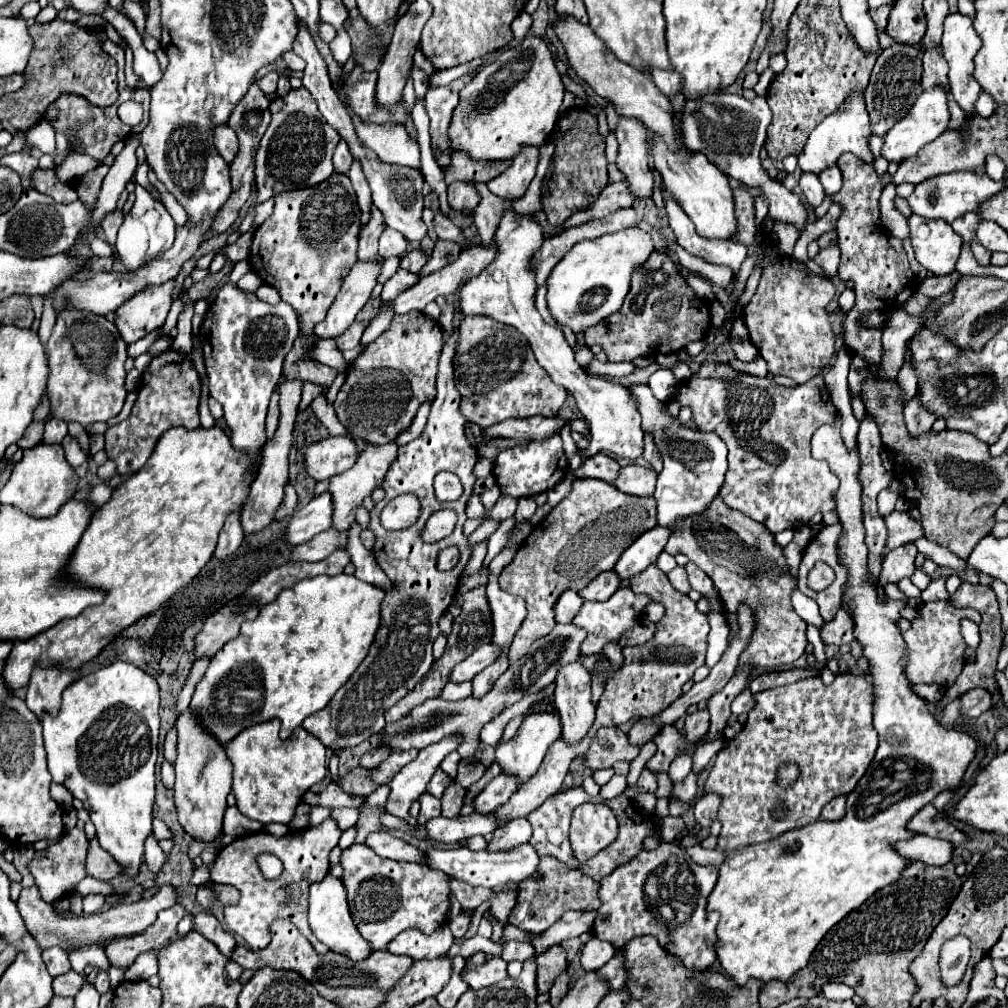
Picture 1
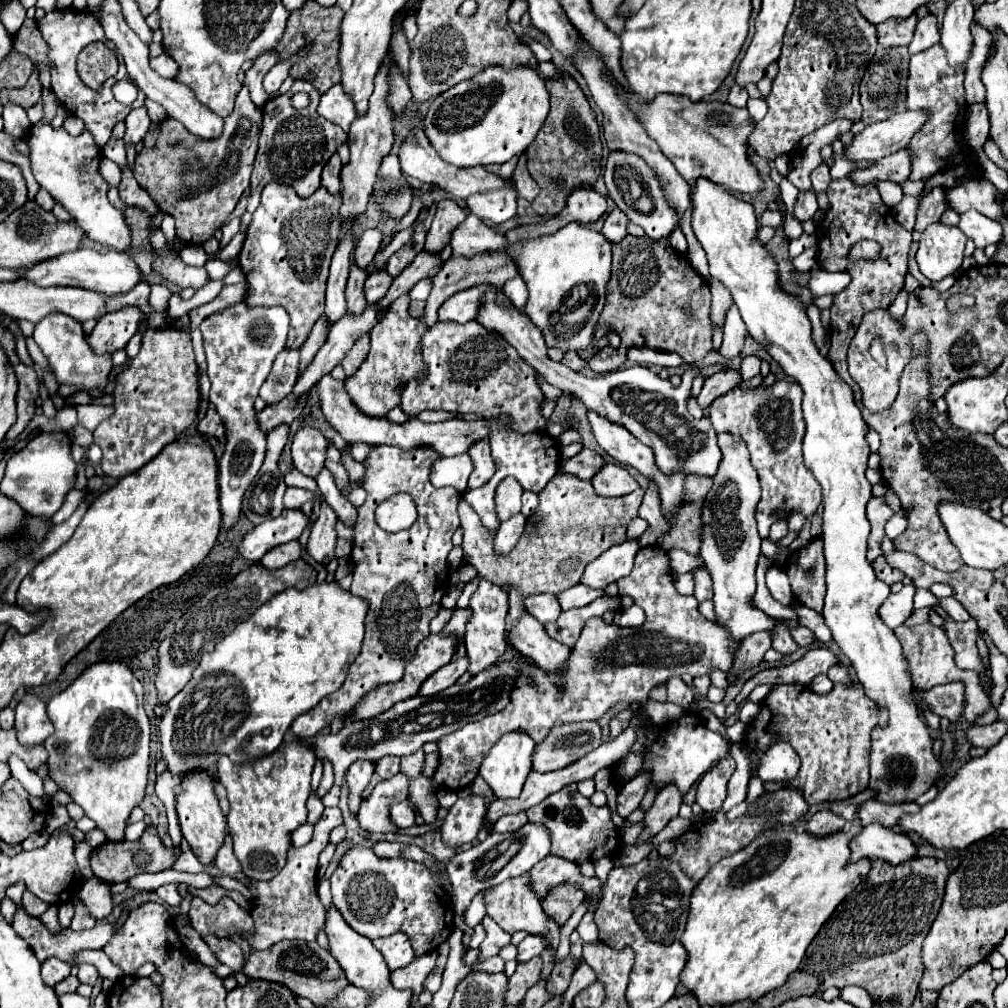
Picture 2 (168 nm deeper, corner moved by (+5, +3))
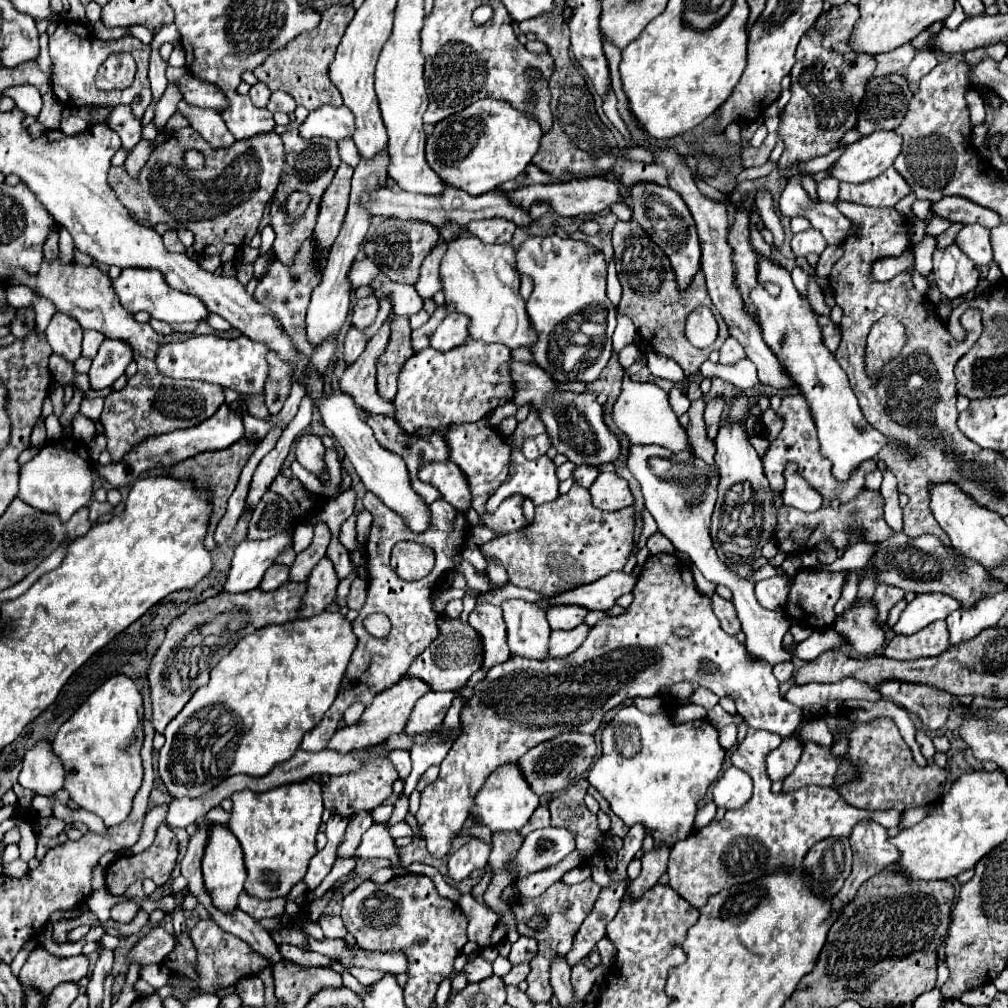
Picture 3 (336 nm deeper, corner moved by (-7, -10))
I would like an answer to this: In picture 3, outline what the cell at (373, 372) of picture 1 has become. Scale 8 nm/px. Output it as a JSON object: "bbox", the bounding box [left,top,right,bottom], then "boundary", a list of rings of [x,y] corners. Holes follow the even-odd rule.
{"bbox":[377,317,413,401],"boundary":[[[391,317],[391,335],[385,351],[379,355],[377,363],[377,389],[387,401],[393,401],[397,391],[397,377],[403,363],[413,355],[411,349],[411,327],[409,317]]]}

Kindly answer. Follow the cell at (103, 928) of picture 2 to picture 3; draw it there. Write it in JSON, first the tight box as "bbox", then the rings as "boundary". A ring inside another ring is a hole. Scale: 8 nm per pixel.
{"bbox":[19,947,89,995],"boundary":[[[43,947],[33,949],[27,963],[23,965],[19,973],[19,983],[27,987],[35,987],[49,995],[59,983],[67,981],[79,981],[87,975],[89,961],[85,955],[69,957],[69,959],[57,959],[49,955]]]}

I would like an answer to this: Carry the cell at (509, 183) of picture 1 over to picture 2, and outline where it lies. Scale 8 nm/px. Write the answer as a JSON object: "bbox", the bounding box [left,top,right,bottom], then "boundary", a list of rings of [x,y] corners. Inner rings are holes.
{"bbox":[467,184,517,224],"boundary":[[[507,184],[503,190],[491,190],[491,194],[475,194],[467,198],[467,206],[481,220],[501,224],[513,218],[517,212],[517,190],[515,186]]]}

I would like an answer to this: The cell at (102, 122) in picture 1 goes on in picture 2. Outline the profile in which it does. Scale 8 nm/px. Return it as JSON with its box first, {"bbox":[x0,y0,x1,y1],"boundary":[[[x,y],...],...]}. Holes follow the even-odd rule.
{"bbox":[37,10,145,148],"boundary":[[[55,10],[55,12],[45,14],[45,18],[39,20],[37,24],[39,24],[39,30],[41,30],[43,38],[45,38],[47,44],[51,46],[49,58],[51,58],[51,62],[55,64],[55,68],[51,70],[51,88],[53,88],[53,92],[57,94],[61,106],[63,106],[67,112],[75,114],[77,118],[81,118],[81,120],[85,122],[85,128],[93,134],[95,142],[103,148],[103,146],[109,142],[109,138],[111,138],[113,126],[119,124],[119,122],[123,122],[125,116],[127,116],[131,110],[143,106],[145,94],[139,90],[137,100],[135,100],[133,104],[129,104],[129,106],[123,106],[123,104],[119,104],[119,102],[113,98],[111,86],[113,86],[115,82],[127,78],[127,70],[125,70],[123,64],[119,66],[117,76],[109,78],[109,80],[103,84],[101,90],[91,90],[91,88],[87,88],[87,86],[81,82],[81,78],[77,76],[77,72],[75,72],[75,58],[77,58],[77,54],[85,48],[85,44],[91,44],[91,42],[97,42],[97,40],[105,40],[103,30],[101,30],[101,26],[97,24],[95,18],[91,18],[91,16],[87,16],[87,14],[79,14],[79,12],[75,12],[75,10]]]}

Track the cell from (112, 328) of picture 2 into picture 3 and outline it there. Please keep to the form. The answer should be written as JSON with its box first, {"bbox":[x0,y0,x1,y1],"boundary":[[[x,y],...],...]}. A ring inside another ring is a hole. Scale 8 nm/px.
{"bbox":[89,341,133,389],"boundary":[[[103,341],[99,347],[91,369],[89,369],[89,385],[91,389],[105,389],[111,387],[113,381],[117,381],[125,367],[133,361],[133,353],[127,343],[123,341]]]}

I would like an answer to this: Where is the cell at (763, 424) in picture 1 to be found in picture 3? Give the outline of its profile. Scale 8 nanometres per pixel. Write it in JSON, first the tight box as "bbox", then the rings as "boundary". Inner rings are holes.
{"bbox":[763,395,878,503],"boundary":[[[787,395],[787,397],[783,397],[783,403],[777,413],[785,419],[785,425],[783,425],[783,431],[779,433],[779,437],[771,443],[771,447],[763,459],[765,475],[775,493],[783,491],[783,487],[785,487],[783,469],[789,461],[795,461],[799,465],[799,473],[803,475],[803,479],[813,489],[817,489],[825,499],[831,501],[831,499],[843,497],[843,503],[854,499],[865,487],[865,475],[878,469],[875,459],[867,459],[859,465],[859,469],[852,474],[847,483],[835,483],[835,477],[831,475],[831,463],[827,463],[827,459],[823,459],[823,455],[819,451],[819,439],[817,439],[817,431],[815,431],[815,423],[813,423],[813,415],[811,415],[807,399],[803,399],[803,395]]]}

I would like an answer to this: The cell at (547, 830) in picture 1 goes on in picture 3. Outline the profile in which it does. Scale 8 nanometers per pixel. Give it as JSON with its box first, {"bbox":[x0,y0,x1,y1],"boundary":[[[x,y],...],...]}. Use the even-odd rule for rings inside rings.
{"bbox":[549,779,603,859],"boundary":[[[579,779],[549,801],[549,811],[551,825],[571,829],[577,835],[577,851],[591,859],[595,853],[603,853],[603,833],[597,829],[597,817],[583,803],[585,793],[587,779]]]}

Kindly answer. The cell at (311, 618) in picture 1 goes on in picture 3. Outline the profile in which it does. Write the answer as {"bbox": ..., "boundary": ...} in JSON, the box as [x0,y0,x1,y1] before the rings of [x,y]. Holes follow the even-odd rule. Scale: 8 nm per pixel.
{"bbox":[159,611,357,797],"boundary":[[[323,611],[311,619],[263,627],[239,641],[235,649],[213,667],[209,683],[193,693],[163,733],[165,745],[159,751],[159,775],[171,797],[199,797],[237,773],[263,777],[277,763],[291,759],[303,735],[323,719],[335,701],[355,647],[357,637],[351,631],[351,623],[339,611]]]}

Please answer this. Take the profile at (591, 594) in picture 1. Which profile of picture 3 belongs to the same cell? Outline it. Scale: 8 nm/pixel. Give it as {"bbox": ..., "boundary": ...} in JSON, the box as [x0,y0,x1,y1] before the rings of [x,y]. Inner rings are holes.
{"bbox":[547,605,587,631],"boundary":[[[559,605],[559,607],[549,607],[547,609],[547,621],[549,621],[549,627],[555,631],[555,629],[575,629],[577,625],[583,623],[583,617],[587,615],[587,611],[583,607],[577,607],[577,605]]]}

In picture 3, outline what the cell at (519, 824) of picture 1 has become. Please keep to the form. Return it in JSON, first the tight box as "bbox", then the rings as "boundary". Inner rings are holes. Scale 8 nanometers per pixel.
{"bbox":[519,805,551,835],"boundary":[[[539,805],[539,807],[535,809],[535,815],[531,815],[529,823],[527,823],[519,833],[521,833],[521,835],[529,835],[531,831],[541,829],[541,827],[547,827],[547,825],[551,825],[551,817],[549,817],[549,811],[547,811],[547,805]]]}

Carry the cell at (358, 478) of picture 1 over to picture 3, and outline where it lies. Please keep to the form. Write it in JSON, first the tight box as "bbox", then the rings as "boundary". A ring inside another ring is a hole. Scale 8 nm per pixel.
{"bbox":[299,559,339,619],"boundary":[[[321,559],[307,579],[307,595],[303,595],[303,611],[299,611],[299,619],[309,619],[331,607],[337,585],[339,579],[335,575],[333,563],[329,559]]]}

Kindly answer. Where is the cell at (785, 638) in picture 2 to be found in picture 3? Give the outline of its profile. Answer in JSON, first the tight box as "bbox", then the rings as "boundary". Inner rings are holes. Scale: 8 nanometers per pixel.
{"bbox":[773,661,793,683],"boundary":[[[789,661],[785,663],[779,663],[773,667],[773,675],[777,677],[779,683],[785,683],[785,681],[791,681],[793,679],[793,665]]]}

